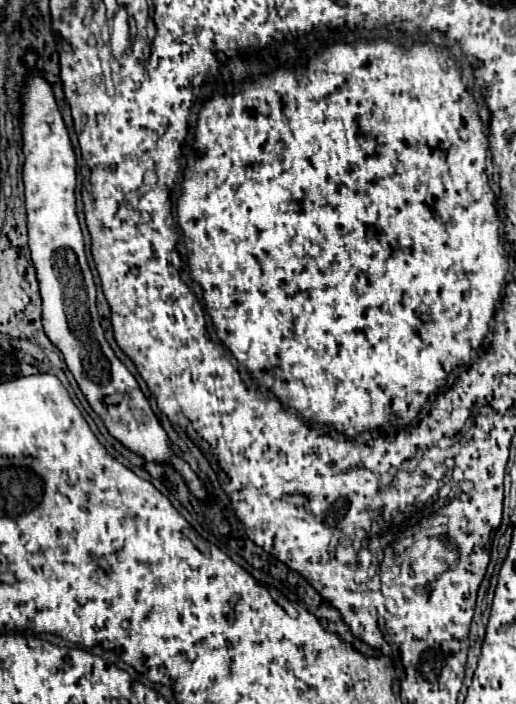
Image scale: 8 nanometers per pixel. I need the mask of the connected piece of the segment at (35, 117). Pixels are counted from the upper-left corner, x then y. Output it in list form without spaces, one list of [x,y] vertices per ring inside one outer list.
[[[29,53],[25,61],[29,67],[33,67],[33,73],[21,91],[21,131],[25,153],[23,184],[29,249],[41,287],[45,333],[63,353],[79,389],[87,397],[91,409],[103,419],[107,431],[127,449],[135,451],[147,461],[165,461],[165,457],[169,457],[167,433],[161,429],[135,377],[115,357],[99,323],[95,307],[95,281],[87,263],[83,235],[77,219],[75,153],[69,141],[69,133],[55,105],[51,85],[43,79],[41,71],[35,69],[37,53]]]

